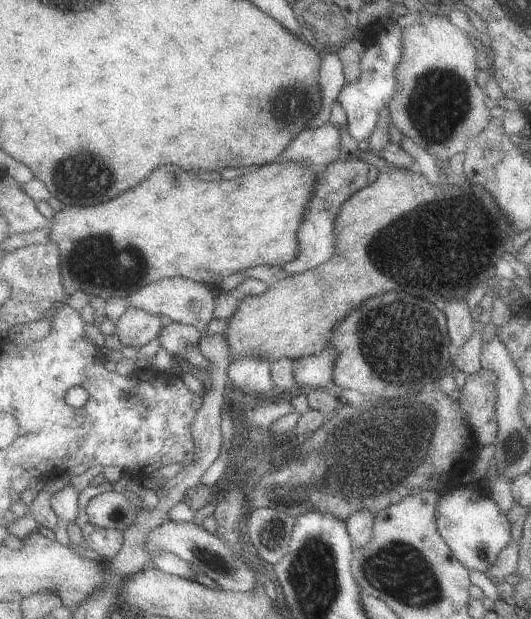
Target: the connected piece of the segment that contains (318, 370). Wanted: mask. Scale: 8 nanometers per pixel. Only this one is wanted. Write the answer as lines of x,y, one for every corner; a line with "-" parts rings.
327,347
322,352
294,361
294,376
301,387
329,388
333,385
334,369
339,352

